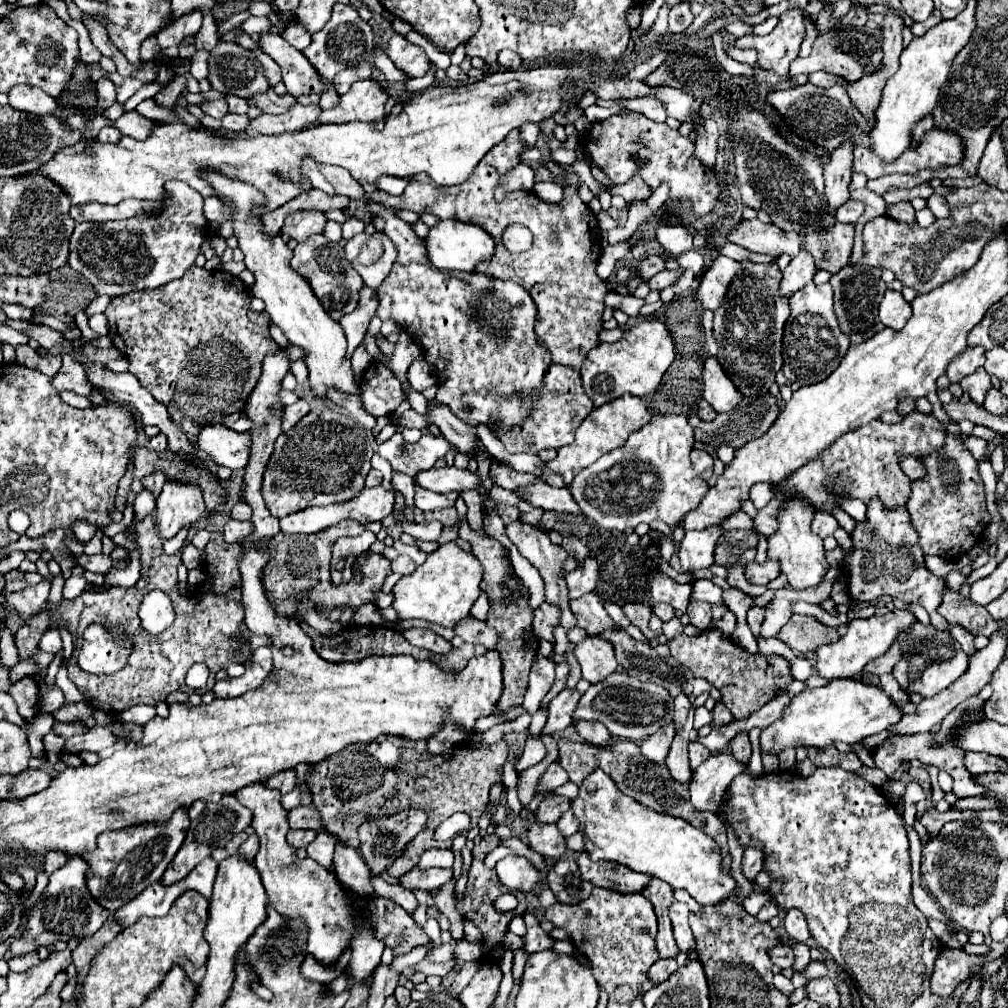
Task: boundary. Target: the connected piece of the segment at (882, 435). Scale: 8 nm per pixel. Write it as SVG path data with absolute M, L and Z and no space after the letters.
M914 411L896 425L870 421L870 425L854 429L854 433L844 433L838 441L834 441L834 445L830 445L830 449L826 449L826 453L822 453L822 457L808 461L802 469L798 469L798 473L792 473L786 493L802 495L820 511L836 507L836 497L862 499L864 503L878 497L886 509L906 505L910 497L910 477L900 469L898 459L904 455L924 457L944 447L944 441L946 431L934 415Z

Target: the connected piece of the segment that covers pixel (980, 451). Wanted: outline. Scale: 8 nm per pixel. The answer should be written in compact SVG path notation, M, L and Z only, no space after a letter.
M962 437L962 441L966 443L966 449L972 451L972 455L976 459L980 459L984 453L986 453L986 441L984 439L978 439L978 437Z

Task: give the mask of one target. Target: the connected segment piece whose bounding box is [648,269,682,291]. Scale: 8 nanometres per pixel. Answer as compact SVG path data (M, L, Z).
M664 269L664 271L656 273L652 279L648 279L648 287L650 287L650 289L656 289L656 291L662 291L662 289L668 287L670 283L674 283L674 281L680 277L680 273L682 273L682 269L676 269L676 271Z

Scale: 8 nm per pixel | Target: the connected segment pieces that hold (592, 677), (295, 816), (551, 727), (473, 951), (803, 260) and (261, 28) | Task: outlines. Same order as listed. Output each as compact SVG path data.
M586 637L574 645L574 657L578 659L582 677L590 683L598 683L616 671L618 663L610 641L600 637Z
M294 807L288 811L288 825L290 829L318 829L318 813L312 807Z
M564 687L552 701L548 707L548 723L544 727L542 733L556 733L556 731L564 731L568 725L572 725L572 713L580 701L582 693L578 693L576 689Z
M462 939L456 947L454 947L454 967L458 969L462 963L466 961L480 961L482 951L480 951L480 943L470 943L466 939Z
M800 251L796 257L792 257L792 261L788 263L788 267L782 273L784 277L780 283L780 293L782 295L796 293L798 289L802 289L802 285L812 281L814 273L816 273L814 257L808 251Z
M248 17L242 25L242 31L246 31L248 35L262 35L266 31L270 31L270 21L268 17Z

